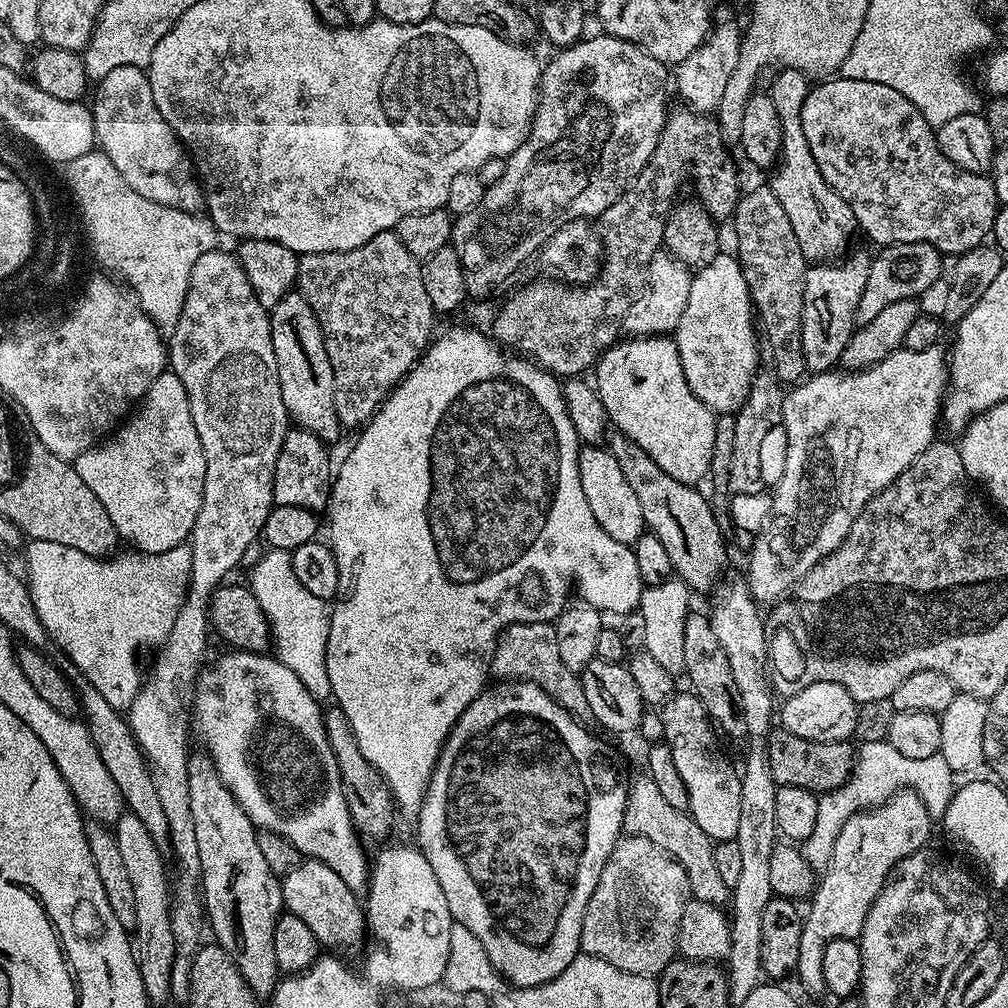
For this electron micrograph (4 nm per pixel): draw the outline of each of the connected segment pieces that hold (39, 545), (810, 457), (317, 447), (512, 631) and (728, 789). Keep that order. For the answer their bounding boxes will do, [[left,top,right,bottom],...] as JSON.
[[26,540,194,714],[746,346,950,605],[272,427,334,514],[490,622,589,718],[660,692,741,842]]

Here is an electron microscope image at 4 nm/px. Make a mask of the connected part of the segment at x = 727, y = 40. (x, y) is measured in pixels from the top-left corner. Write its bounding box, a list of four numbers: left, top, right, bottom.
[675,8,742,114]

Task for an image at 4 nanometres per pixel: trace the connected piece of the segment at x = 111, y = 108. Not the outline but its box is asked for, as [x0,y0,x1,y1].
[90,66,204,214]

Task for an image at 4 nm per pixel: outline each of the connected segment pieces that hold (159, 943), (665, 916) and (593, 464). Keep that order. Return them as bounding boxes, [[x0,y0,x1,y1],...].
[[114,811,178,1005],[580,835,689,977],[578,446,646,546]]

